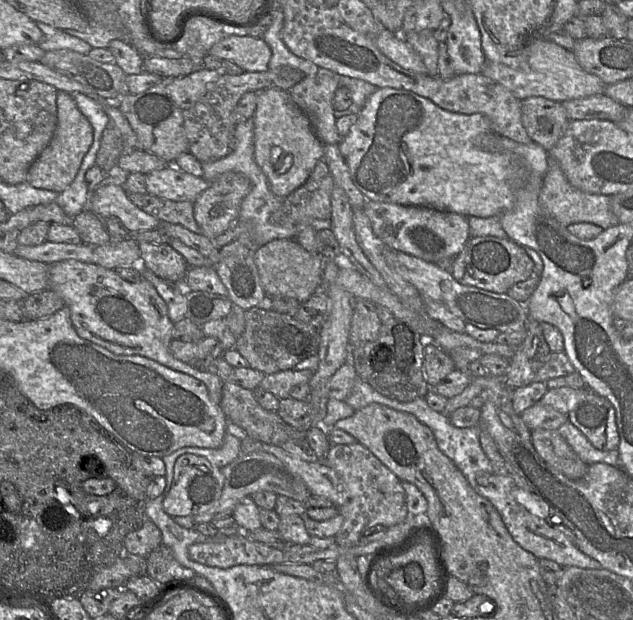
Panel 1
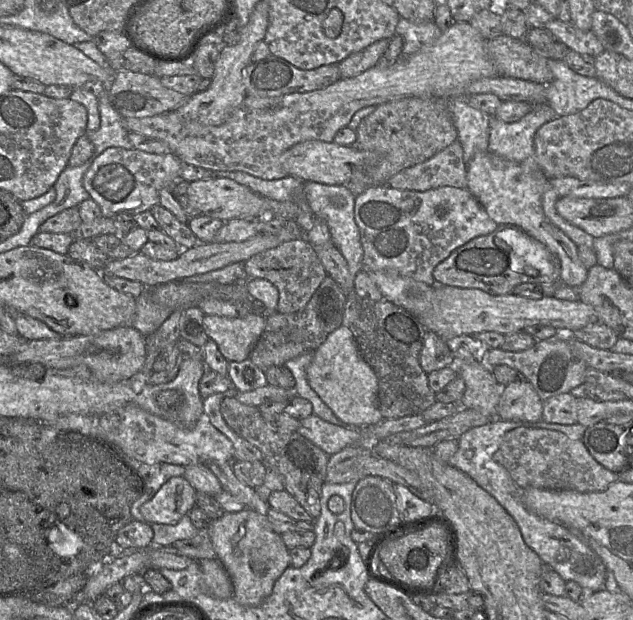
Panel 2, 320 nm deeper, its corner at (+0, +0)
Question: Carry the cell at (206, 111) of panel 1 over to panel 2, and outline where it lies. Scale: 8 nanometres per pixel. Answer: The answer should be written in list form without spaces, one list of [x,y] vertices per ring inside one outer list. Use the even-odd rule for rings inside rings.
[[[379,40],[361,51],[352,53],[338,63],[341,78],[355,77],[375,66],[384,54],[389,40]]]

